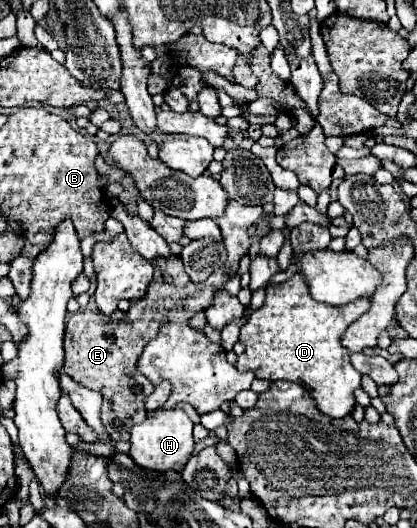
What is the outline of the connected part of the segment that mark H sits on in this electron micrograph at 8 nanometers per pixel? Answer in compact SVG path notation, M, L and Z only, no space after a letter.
M163 409L155 417L147 417L143 423L131 429L131 459L151 471L181 471L193 453L193 421L181 409Z

